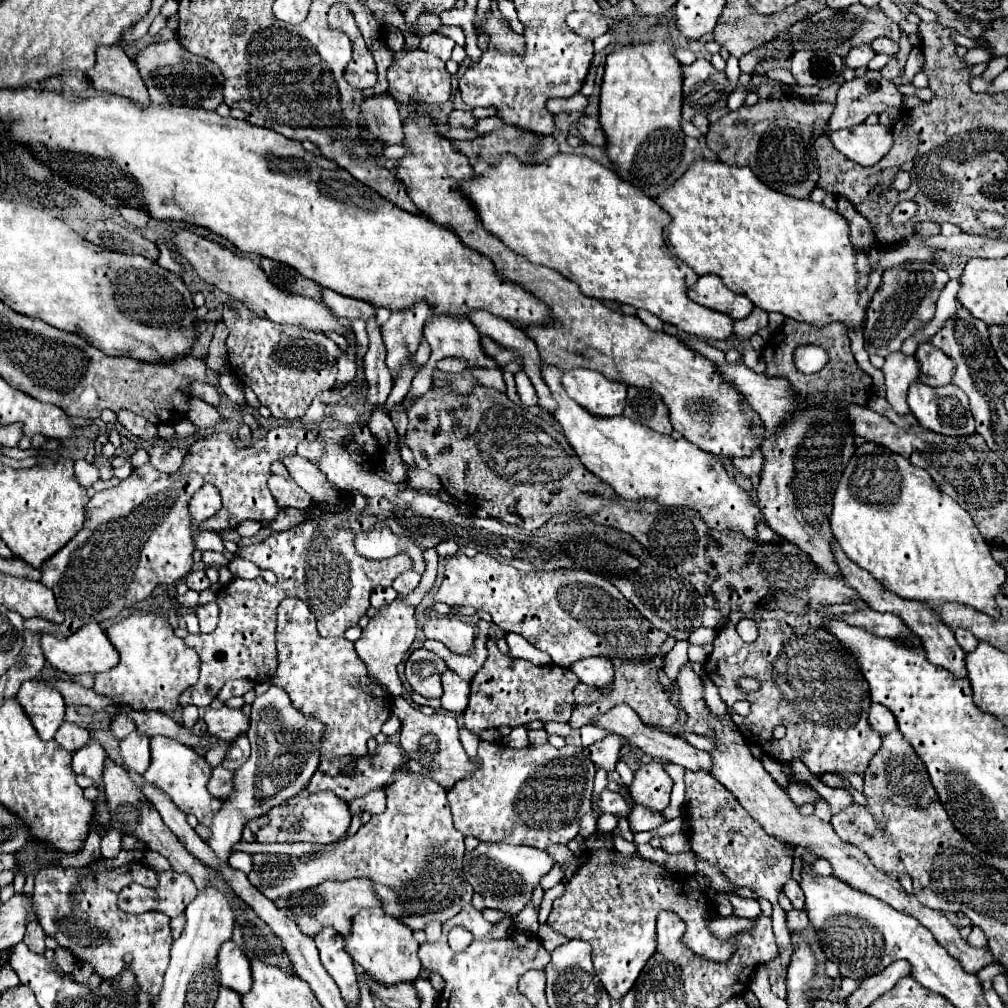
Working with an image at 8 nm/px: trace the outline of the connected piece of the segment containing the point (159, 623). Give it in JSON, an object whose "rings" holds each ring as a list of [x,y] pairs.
{"rings":[[[136,611],[108,627],[106,637],[120,653],[120,661],[114,669],[98,673],[92,689],[98,695],[110,697],[116,705],[128,705],[134,711],[172,713],[180,707],[178,699],[182,691],[198,681],[200,661],[196,651],[188,649],[184,641],[174,635],[168,617],[160,613]]]}

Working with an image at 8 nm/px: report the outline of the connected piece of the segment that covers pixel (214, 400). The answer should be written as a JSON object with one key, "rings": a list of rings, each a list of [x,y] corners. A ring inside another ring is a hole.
{"rings":[[[192,379],[192,381],[190,381],[190,393],[192,393],[192,397],[198,397],[198,399],[202,399],[202,401],[214,405],[214,407],[220,403],[220,393],[218,393],[218,389],[212,387],[212,385],[208,385],[208,383],[204,383],[204,381]]]}

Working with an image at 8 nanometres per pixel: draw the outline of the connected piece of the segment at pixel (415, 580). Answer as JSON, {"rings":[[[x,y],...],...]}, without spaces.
{"rings":[[[408,571],[408,573],[402,573],[394,583],[392,583],[392,587],[396,589],[396,593],[402,593],[402,595],[408,595],[408,593],[412,593],[414,589],[416,589],[416,585],[420,583],[420,575],[416,573],[416,571]]]}

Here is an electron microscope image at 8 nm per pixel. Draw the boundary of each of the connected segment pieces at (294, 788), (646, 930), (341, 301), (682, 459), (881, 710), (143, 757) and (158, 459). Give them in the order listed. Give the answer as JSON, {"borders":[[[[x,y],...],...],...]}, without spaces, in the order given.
{"borders":[[[[270,685],[266,693],[256,697],[250,715],[252,753],[248,761],[234,771],[232,793],[222,799],[222,807],[210,825],[212,835],[206,841],[222,863],[228,861],[232,847],[242,839],[242,829],[252,817],[264,815],[272,805],[280,805],[288,797],[306,789],[320,763],[324,731],[324,723],[300,713],[280,687]]],[[[602,847],[596,851],[588,851],[584,855],[584,863],[580,869],[574,873],[574,877],[566,883],[566,891],[562,897],[554,899],[548,925],[554,931],[560,931],[566,937],[578,937],[582,941],[588,941],[592,945],[592,961],[594,961],[594,971],[598,979],[602,981],[604,989],[612,999],[620,999],[630,991],[634,981],[638,979],[642,967],[646,961],[654,955],[656,951],[656,915],[660,911],[674,911],[684,923],[686,923],[686,933],[684,933],[684,943],[698,955],[708,961],[728,961],[736,947],[738,947],[738,933],[730,935],[728,939],[718,939],[712,929],[710,929],[710,915],[712,915],[712,901],[706,897],[704,891],[696,891],[690,887],[688,877],[680,875],[668,875],[662,865],[656,861],[644,859],[640,855],[626,857],[618,853],[612,847]]],[[[320,289],[322,291],[322,301],[326,307],[330,307],[338,317],[346,317],[346,319],[368,319],[368,313],[374,313],[374,307],[366,301],[360,299],[350,299],[344,297],[332,289]]],[[[544,363],[540,371],[558,403],[554,419],[566,435],[570,447],[580,457],[582,465],[608,483],[620,497],[652,499],[668,507],[692,507],[702,513],[704,521],[714,529],[740,531],[748,539],[756,537],[756,523],[762,519],[762,513],[758,505],[750,501],[748,491],[740,489],[736,481],[728,477],[718,457],[698,449],[686,439],[674,441],[670,435],[656,433],[654,429],[634,423],[624,415],[594,415],[568,397],[560,383],[562,371],[556,365]]],[[[872,705],[872,709],[878,709],[878,713],[874,715],[870,711],[870,727],[878,733],[878,735],[886,735],[886,733],[892,733],[898,729],[898,723],[894,719],[894,715],[886,709],[886,707],[880,707],[880,705]]],[[[132,731],[120,741],[120,751],[130,769],[136,769],[138,773],[146,771],[150,761],[150,739],[144,733]]],[[[158,441],[150,449],[150,463],[164,471],[164,473],[176,473],[184,461],[184,455],[188,453],[188,447],[172,443],[172,441]]]]}

